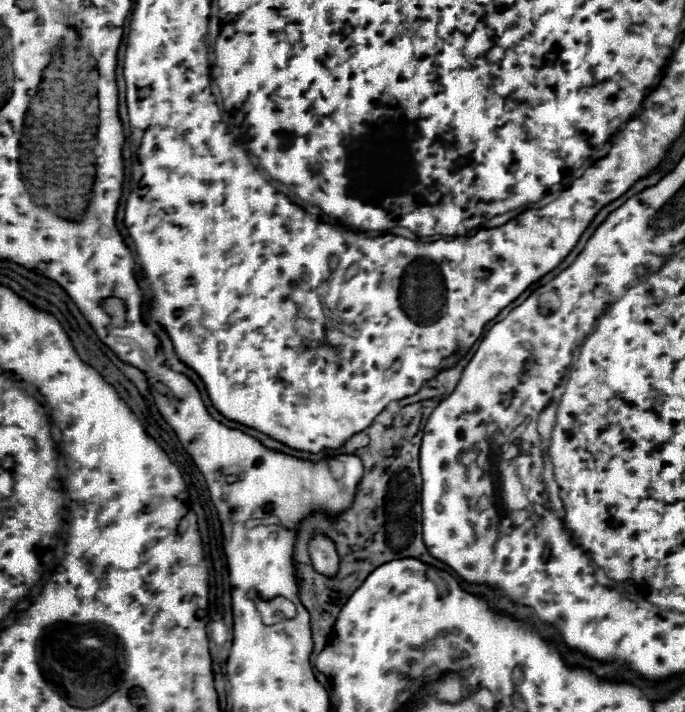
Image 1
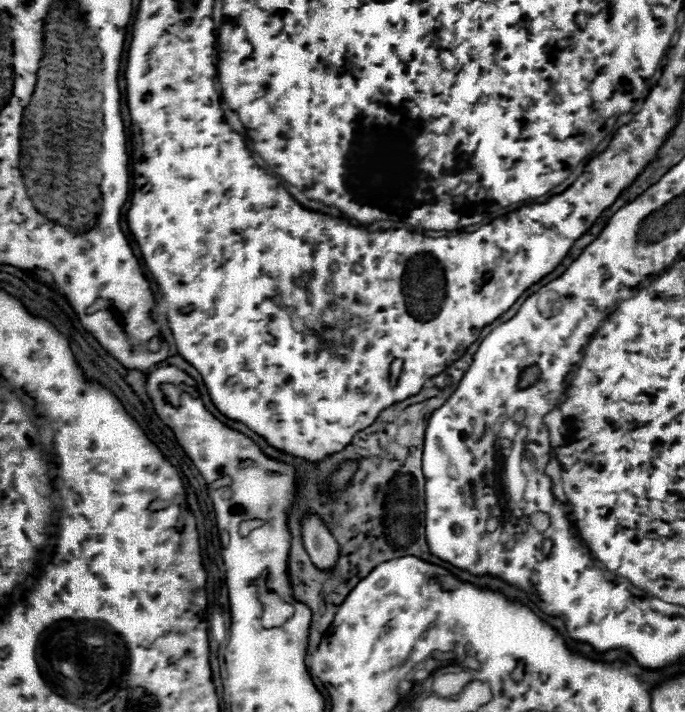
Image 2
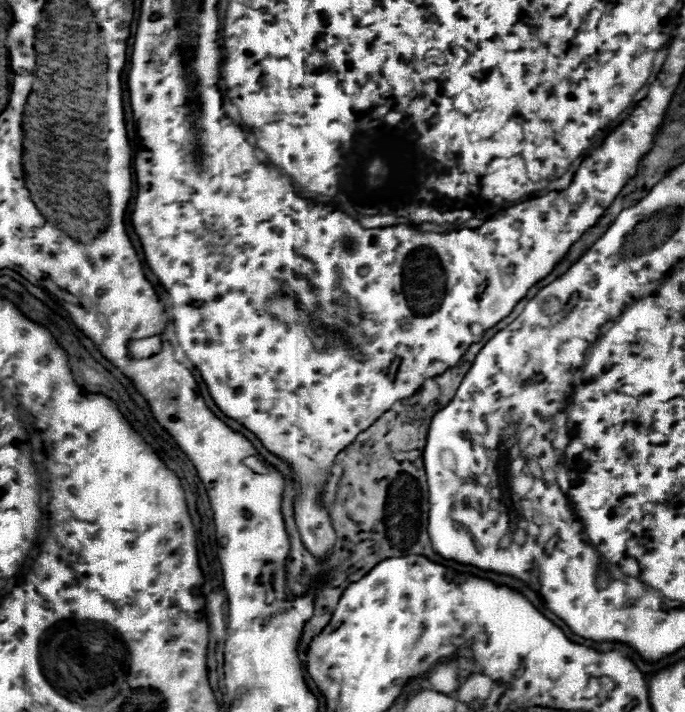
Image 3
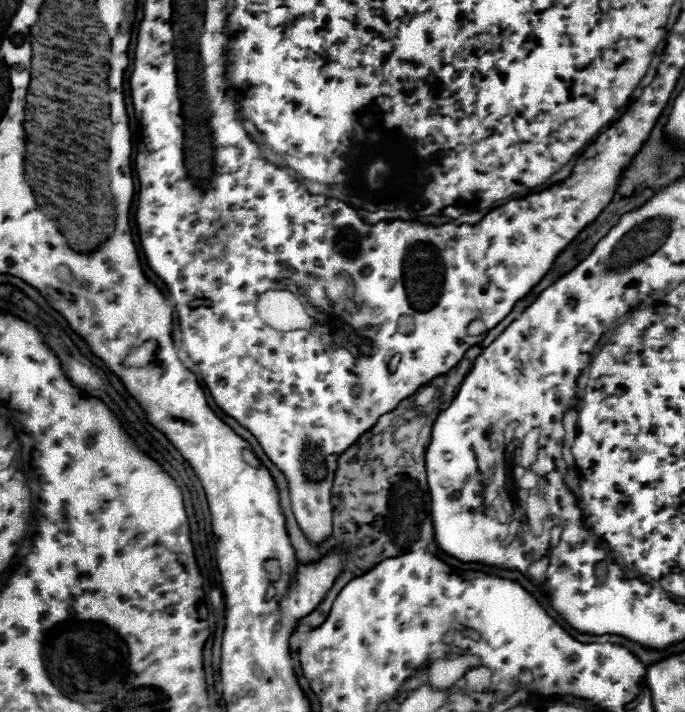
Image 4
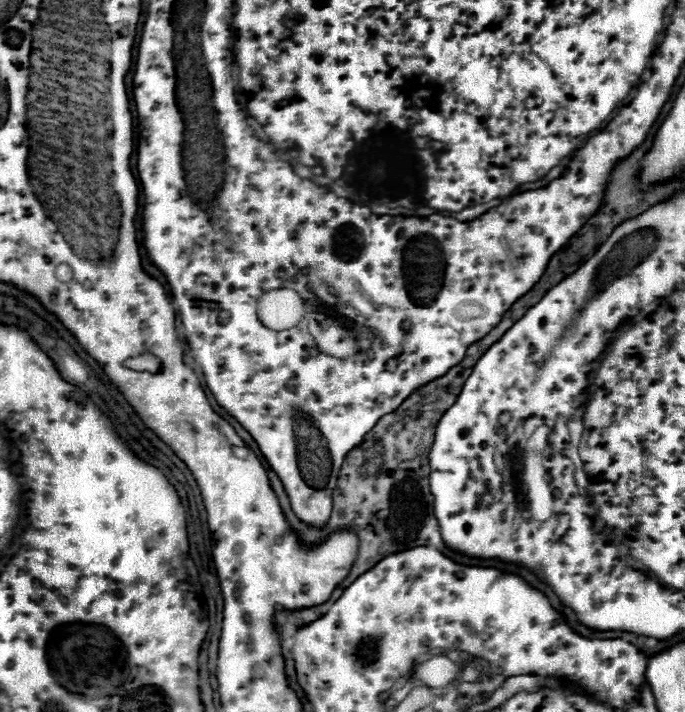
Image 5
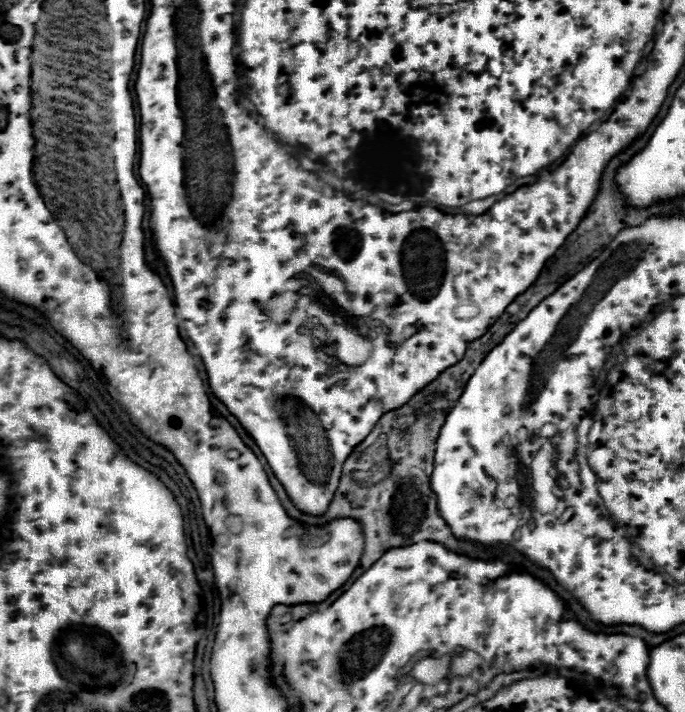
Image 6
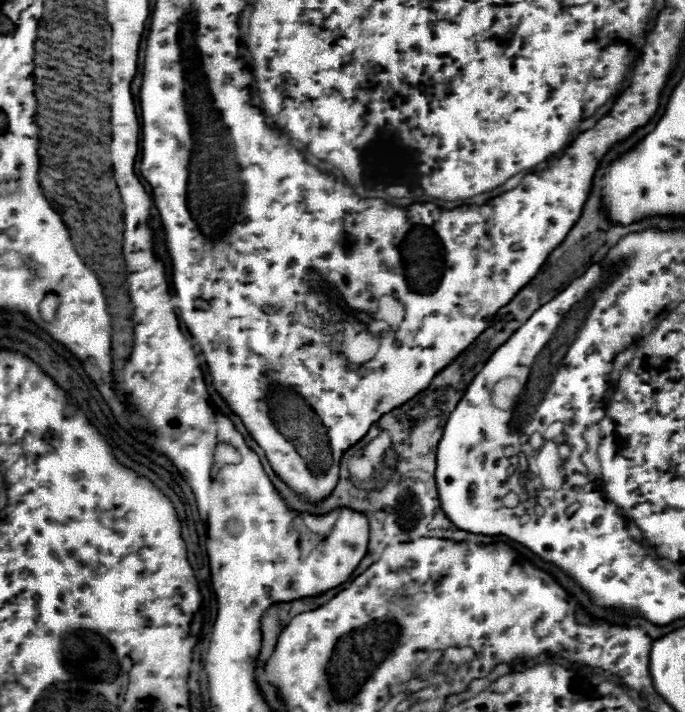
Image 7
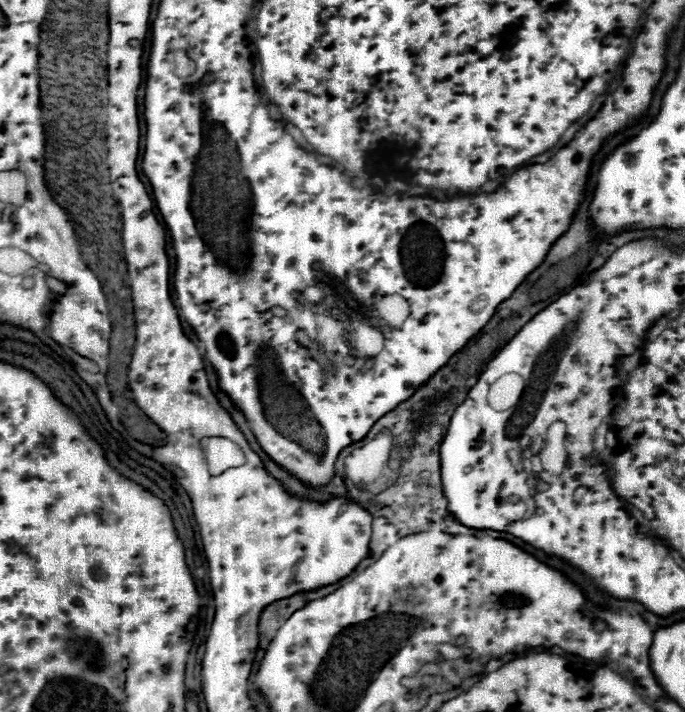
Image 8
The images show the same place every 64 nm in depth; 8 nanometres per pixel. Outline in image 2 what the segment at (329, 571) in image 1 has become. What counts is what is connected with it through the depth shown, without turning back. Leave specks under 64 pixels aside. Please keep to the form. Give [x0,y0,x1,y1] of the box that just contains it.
[304,516,338,570]

